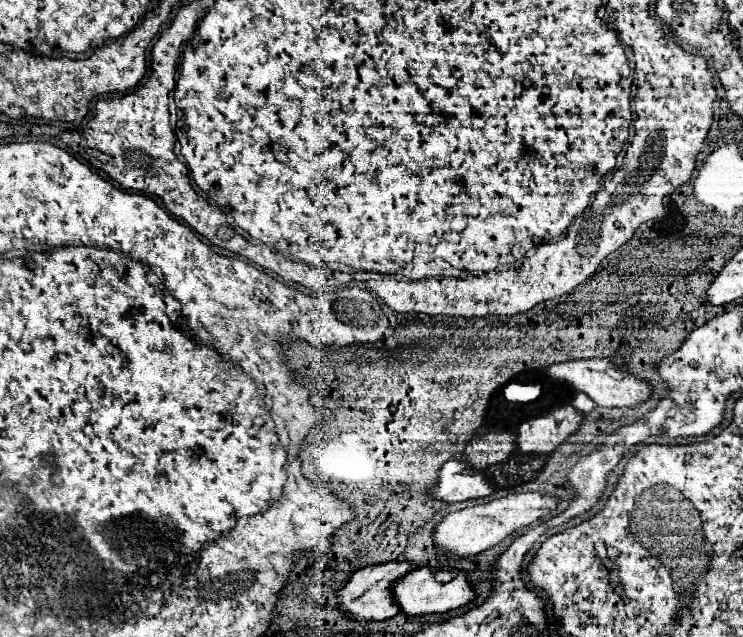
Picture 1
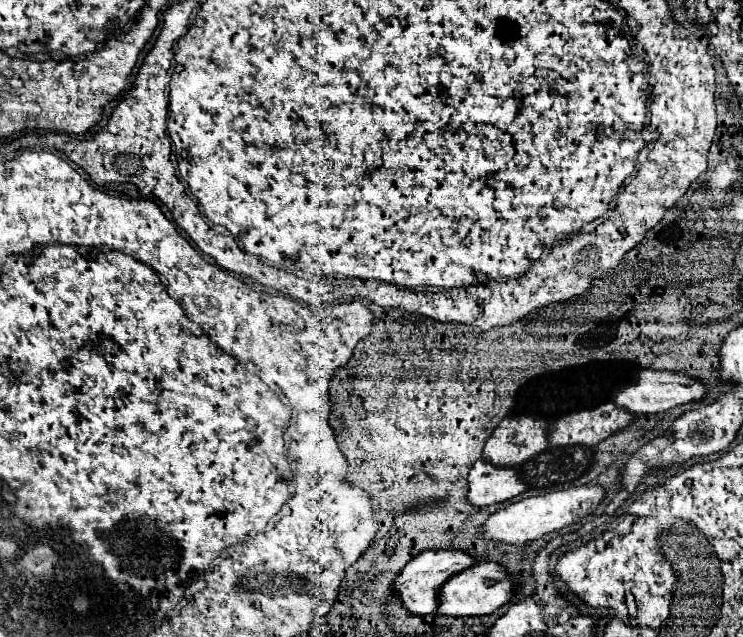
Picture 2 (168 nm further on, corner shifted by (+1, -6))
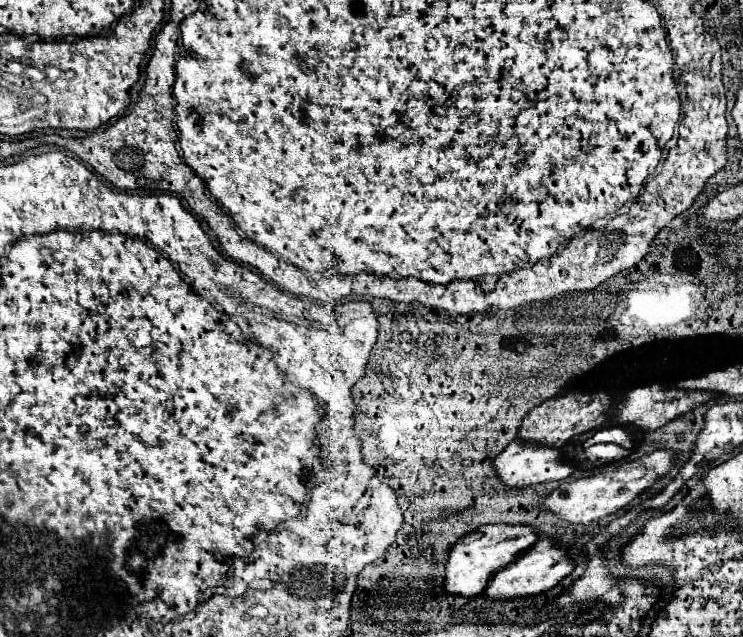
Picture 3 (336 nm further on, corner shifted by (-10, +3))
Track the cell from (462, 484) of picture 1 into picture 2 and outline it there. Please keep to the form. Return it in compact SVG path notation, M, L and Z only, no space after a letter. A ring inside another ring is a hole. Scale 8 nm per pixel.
M478 459L468 473L466 499L474 507L488 507L508 501L524 491L524 483L514 469L500 469L484 459Z

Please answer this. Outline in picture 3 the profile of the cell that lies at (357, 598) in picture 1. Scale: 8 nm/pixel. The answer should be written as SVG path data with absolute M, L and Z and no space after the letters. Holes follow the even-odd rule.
M491 524L491 526L481 526L479 530L463 536L451 550L451 556L447 560L447 580L445 580L445 590L457 596L479 596L487 588L489 580L509 566L515 556L523 554L529 550L531 544L537 544L539 534L533 526L523 526L523 524Z

